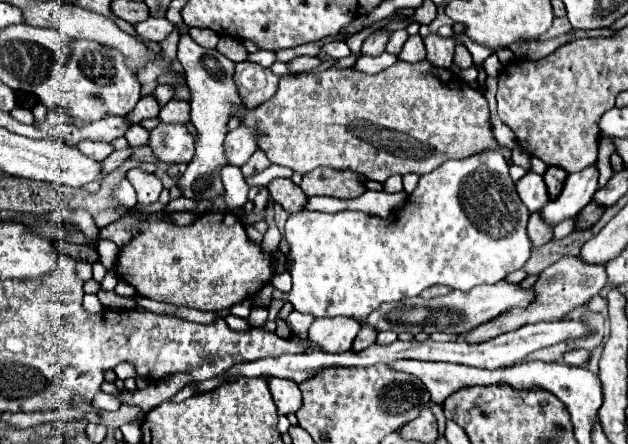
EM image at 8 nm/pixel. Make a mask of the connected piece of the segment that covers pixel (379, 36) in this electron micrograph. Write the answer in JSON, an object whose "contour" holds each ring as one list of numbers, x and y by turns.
{"contour":[[376,30,374,34,370,34,370,36,364,40,364,44,362,44,362,54,364,54,364,56,380,56,380,54,384,52,386,40,388,40,388,32]]}

